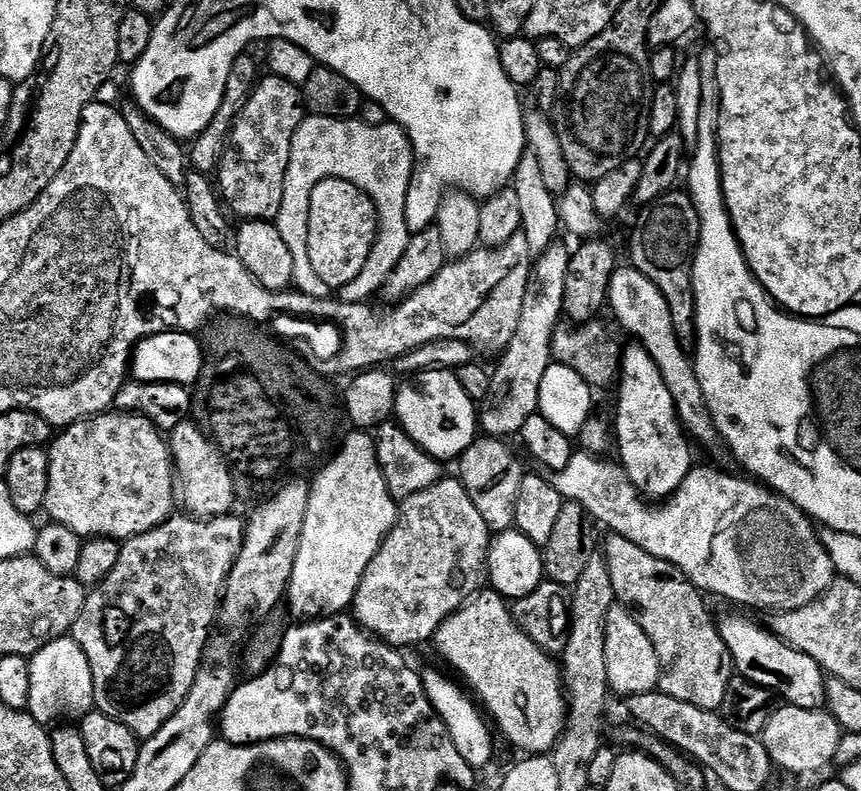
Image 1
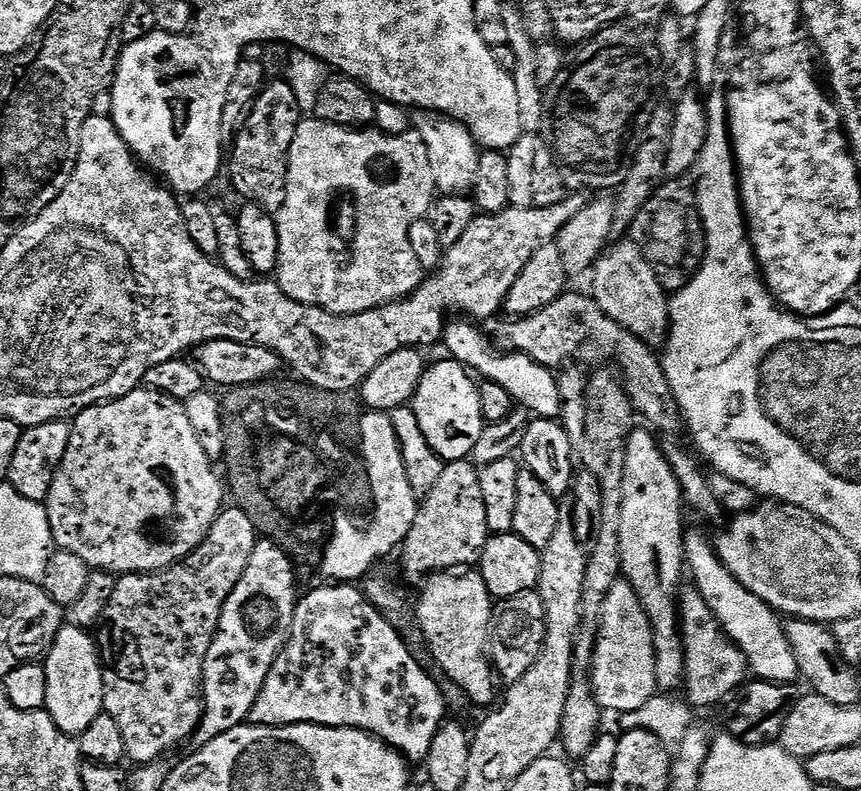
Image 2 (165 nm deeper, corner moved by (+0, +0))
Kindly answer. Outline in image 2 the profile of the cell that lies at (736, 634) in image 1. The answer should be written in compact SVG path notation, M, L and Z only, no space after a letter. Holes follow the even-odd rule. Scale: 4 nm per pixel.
M692 531L686 536L686 568L690 576L692 572L691 583L702 594L702 598L706 598L706 606L710 606L718 618L724 633L742 650L751 675L770 684L791 685L791 680L797 679L800 671L798 662L794 662L794 650L790 650L781 617L769 604L762 602L758 594L750 594L750 590L746 590L746 586L742 586L742 582L738 582L730 570L726 570L709 540L707 542Z

